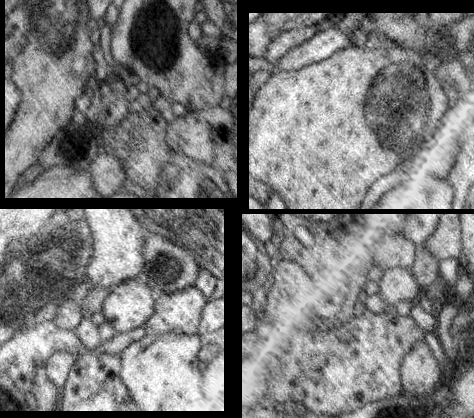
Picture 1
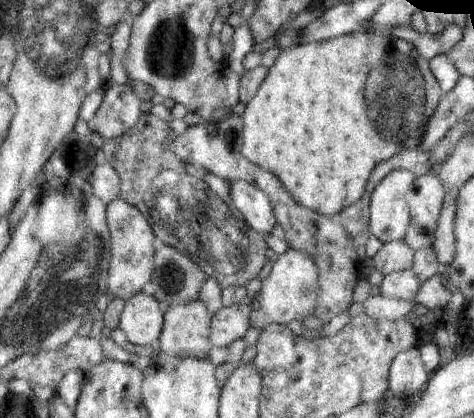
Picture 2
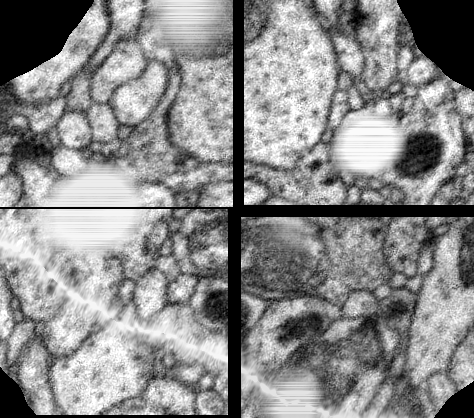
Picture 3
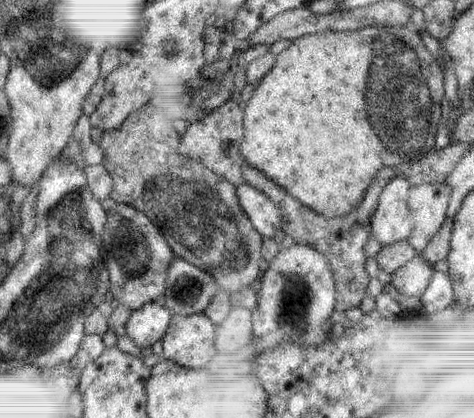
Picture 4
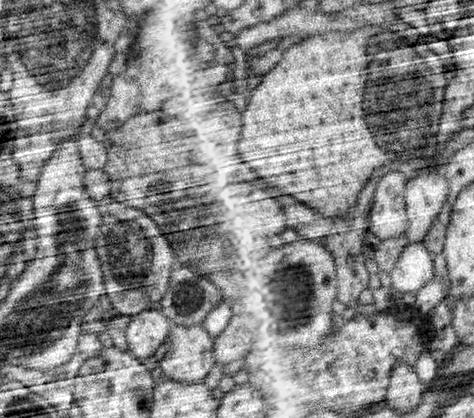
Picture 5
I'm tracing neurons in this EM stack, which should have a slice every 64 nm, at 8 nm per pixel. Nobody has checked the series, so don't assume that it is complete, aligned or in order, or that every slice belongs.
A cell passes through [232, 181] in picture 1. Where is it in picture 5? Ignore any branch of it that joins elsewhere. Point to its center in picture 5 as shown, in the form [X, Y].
[263, 212]

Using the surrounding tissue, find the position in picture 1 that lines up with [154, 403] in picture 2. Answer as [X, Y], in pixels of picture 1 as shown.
[137, 381]

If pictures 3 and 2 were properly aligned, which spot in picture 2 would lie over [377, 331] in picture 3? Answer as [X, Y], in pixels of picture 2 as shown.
[70, 185]

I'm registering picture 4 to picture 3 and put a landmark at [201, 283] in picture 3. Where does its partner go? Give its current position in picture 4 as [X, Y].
[209, 285]

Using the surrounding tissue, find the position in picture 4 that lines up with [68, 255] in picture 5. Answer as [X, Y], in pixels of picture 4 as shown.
[66, 252]

